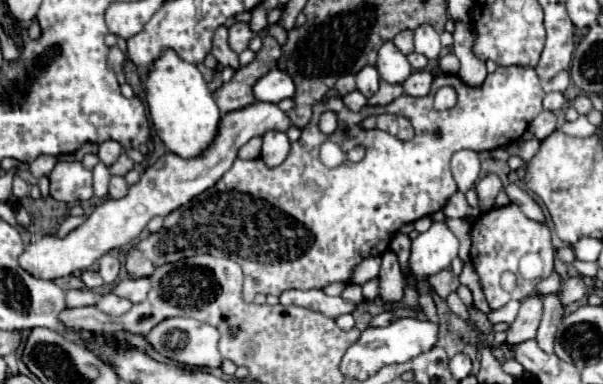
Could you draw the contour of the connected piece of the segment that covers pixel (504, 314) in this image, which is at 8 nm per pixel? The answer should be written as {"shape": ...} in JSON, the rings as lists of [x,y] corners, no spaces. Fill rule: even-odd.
{"shape":[[[509,302],[509,304],[505,304],[505,306],[499,308],[499,310],[491,310],[491,312],[487,314],[487,318],[489,318],[491,324],[497,324],[497,322],[507,322],[507,324],[511,324],[511,322],[515,320],[515,316],[517,316],[517,310],[519,310],[519,302]]]}

